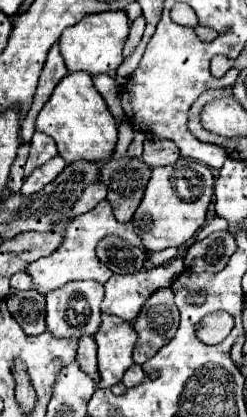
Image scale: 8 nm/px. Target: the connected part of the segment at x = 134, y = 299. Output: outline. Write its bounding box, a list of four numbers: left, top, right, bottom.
[101,250,187,321]

